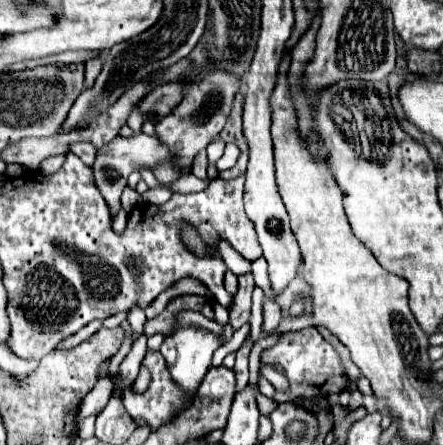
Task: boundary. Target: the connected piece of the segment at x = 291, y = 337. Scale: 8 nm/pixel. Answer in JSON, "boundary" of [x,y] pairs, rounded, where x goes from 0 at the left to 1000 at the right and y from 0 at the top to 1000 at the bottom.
{"boundary":[[[693,735],[679,744],[657,744],[630,757],[630,766],[598,784],[589,793],[589,816],[607,816],[607,820],[625,820],[634,825],[639,843],[652,856],[652,874],[648,879],[621,879],[616,901],[621,906],[652,906],[661,897],[698,897],[707,901],[711,888],[729,888],[725,874],[738,861],[738,888],[743,883],[770,883],[779,874],[792,870],[792,856],[770,820],[770,802],[761,798],[761,789],[720,753],[720,744],[711,735]]]}

